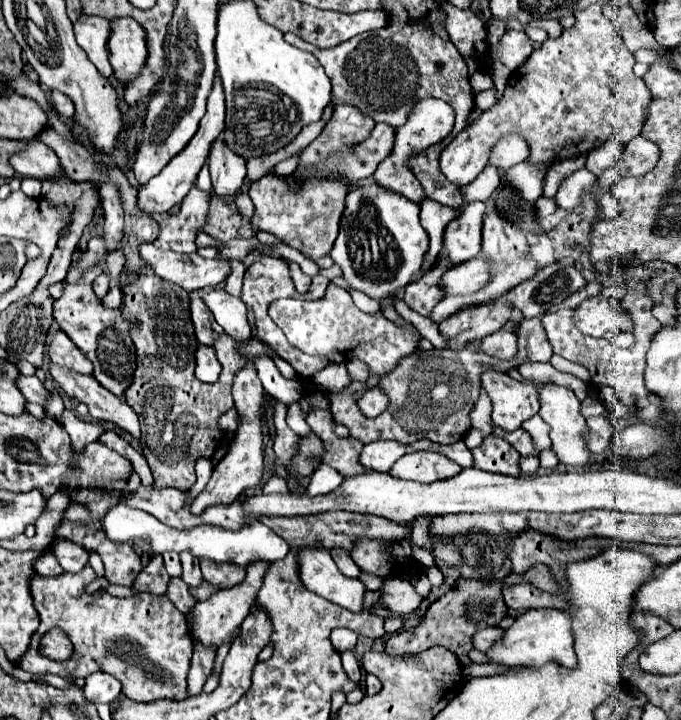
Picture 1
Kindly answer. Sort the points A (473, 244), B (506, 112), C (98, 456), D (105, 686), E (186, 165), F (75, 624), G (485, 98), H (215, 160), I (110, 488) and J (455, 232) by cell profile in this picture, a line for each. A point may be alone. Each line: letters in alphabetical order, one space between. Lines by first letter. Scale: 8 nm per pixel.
A J
B
C I
D
E
F
G
H

